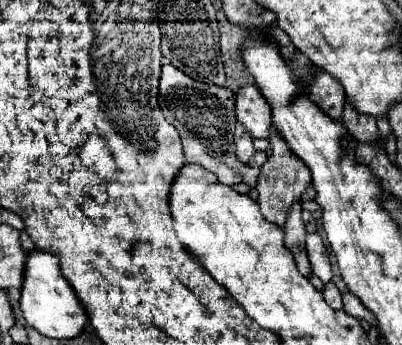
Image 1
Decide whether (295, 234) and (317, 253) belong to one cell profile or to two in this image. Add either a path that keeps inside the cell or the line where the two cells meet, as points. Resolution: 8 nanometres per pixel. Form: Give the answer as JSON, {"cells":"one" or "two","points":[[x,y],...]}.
{"cells":"two","points":[[307,234],[305,239],[306,250],[313,273]]}

